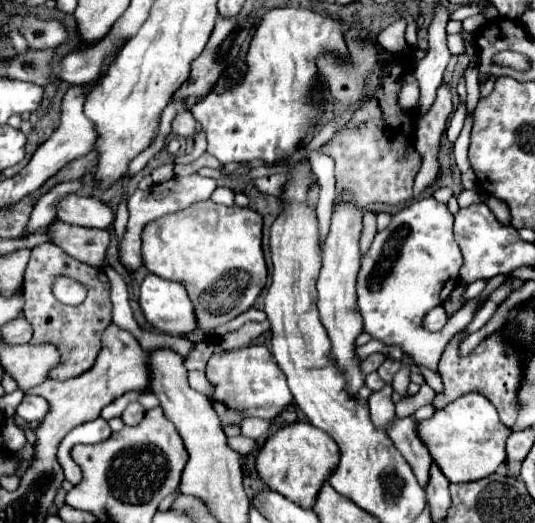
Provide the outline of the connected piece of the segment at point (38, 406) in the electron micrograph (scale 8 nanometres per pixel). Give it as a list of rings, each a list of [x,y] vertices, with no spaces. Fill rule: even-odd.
[[[26,395],[18,405],[16,415],[20,415],[24,421],[42,421],[48,415],[48,411],[50,411],[50,405],[44,397]]]

